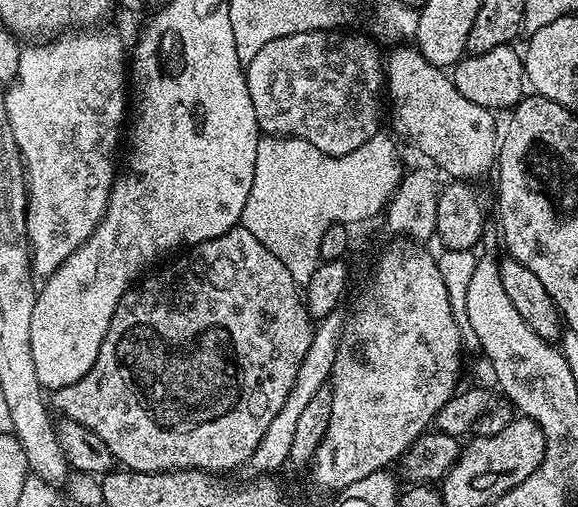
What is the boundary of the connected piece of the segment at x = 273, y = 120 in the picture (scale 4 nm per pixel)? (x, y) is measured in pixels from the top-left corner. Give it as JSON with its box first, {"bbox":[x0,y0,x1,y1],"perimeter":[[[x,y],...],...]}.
{"bbox":[245,30,384,155],"perimeter":[[[341,30],[309,31],[268,41],[252,61],[245,64],[248,97],[256,109],[256,121],[266,135],[290,135],[316,145],[322,155],[343,155],[360,149],[364,141],[379,134],[378,114],[383,114],[384,59],[375,44],[362,35],[341,35]]]}

